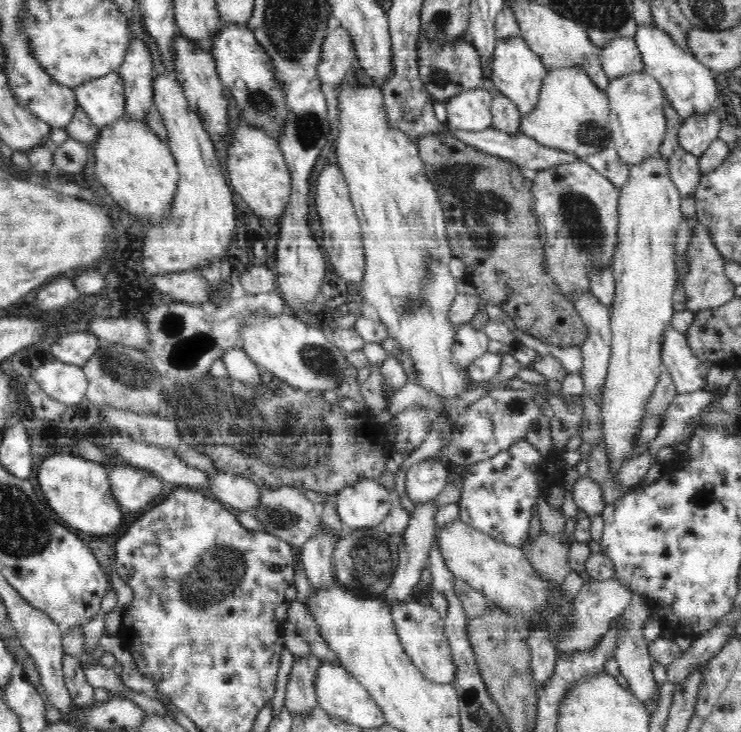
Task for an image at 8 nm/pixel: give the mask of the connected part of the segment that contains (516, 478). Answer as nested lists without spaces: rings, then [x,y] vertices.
[[[525,439],[520,440],[518,444],[514,444],[508,452],[500,452],[492,460],[484,460],[480,464],[469,466],[464,475],[462,496],[458,502],[460,506],[460,519],[464,520],[466,524],[488,533],[492,537],[504,541],[506,544],[520,547],[528,536],[529,521],[531,513],[534,512],[532,507],[536,504],[540,495],[542,495],[543,485],[539,485],[537,480],[542,476],[538,472],[545,469],[546,463],[547,460]]]

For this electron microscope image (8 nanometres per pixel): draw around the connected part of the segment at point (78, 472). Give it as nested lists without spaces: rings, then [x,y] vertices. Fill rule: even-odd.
[[[48,454],[36,468],[36,482],[58,518],[68,524],[68,529],[75,528],[86,534],[110,534],[115,532],[123,518],[123,511],[115,504],[109,494],[107,472],[109,466],[84,460],[71,454]]]

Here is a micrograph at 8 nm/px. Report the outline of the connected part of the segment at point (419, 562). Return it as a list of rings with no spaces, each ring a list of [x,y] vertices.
[[[436,499],[415,503],[412,511],[408,512],[408,524],[404,532],[399,535],[398,569],[396,570],[391,588],[388,588],[388,591],[385,591],[382,596],[388,604],[406,602],[412,599],[415,587],[420,582],[420,578],[422,578],[422,571],[427,567],[430,554],[432,554],[435,542],[435,530],[438,527],[436,524],[438,512],[440,512],[440,504],[436,502]]]

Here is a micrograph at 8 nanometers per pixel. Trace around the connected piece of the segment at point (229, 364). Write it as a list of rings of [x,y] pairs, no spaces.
[[[239,346],[227,348],[220,357],[226,376],[232,381],[258,385],[260,382],[257,366],[241,351]]]

